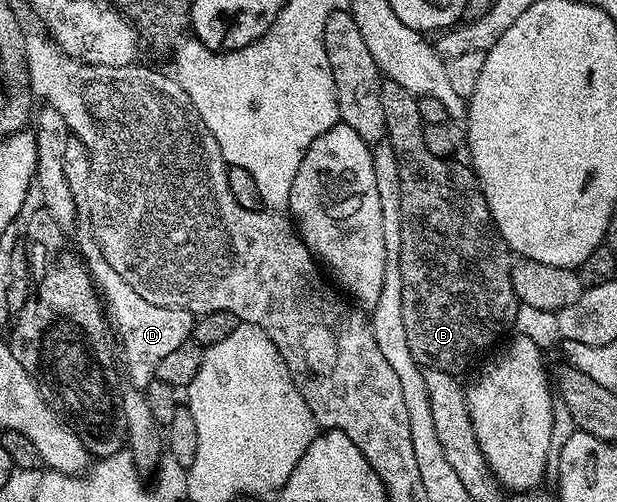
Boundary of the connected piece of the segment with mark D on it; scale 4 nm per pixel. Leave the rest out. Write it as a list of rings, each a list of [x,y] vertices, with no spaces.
[[[85,234],[76,243],[77,251],[80,253],[90,277],[94,279],[94,287],[98,289],[101,299],[104,301],[104,312],[109,323],[118,327],[118,340],[122,343],[122,356],[126,359],[126,376],[133,387],[144,390],[148,382],[156,379],[158,363],[167,356],[171,350],[176,350],[186,340],[194,335],[195,313],[189,312],[187,308],[161,308],[144,298],[133,294],[124,293],[124,282],[112,266],[102,257],[102,251],[93,235]]]

